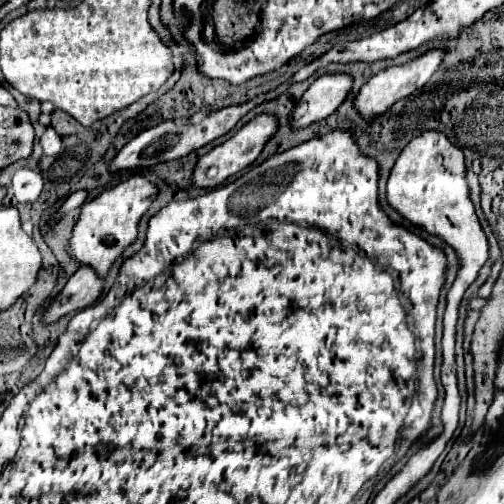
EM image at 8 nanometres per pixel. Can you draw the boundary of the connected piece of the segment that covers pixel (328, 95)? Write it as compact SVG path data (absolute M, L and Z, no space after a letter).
M322 74L316 78L316 82L304 92L300 100L300 106L306 106L306 112L302 116L296 116L292 120L292 126L304 128L316 120L330 116L346 100L352 84L354 78L350 74Z

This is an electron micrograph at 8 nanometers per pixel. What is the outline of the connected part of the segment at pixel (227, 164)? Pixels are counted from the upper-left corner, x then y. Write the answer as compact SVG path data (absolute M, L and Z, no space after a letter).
M258 114L254 116L250 122L246 122L232 138L228 138L224 144L212 148L208 154L204 154L194 170L194 178L192 184L200 186L200 188L214 188L220 186L228 176L242 172L244 168L248 168L264 150L264 146L268 144L268 140L278 132L278 116L276 114Z

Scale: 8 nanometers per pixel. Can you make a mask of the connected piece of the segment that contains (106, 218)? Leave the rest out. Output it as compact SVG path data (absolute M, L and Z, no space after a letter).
M134 174L128 180L104 190L94 200L82 206L80 218L74 226L68 254L76 258L80 264L90 264L100 276L106 276L110 266L122 252L136 242L138 236L138 222L142 214L150 208L154 198L158 196L158 186L152 184L144 174Z

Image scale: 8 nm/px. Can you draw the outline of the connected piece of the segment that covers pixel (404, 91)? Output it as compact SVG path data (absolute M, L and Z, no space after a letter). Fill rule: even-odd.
M428 50L426 54L414 58L414 60L406 62L406 64L390 66L390 68L378 72L376 76L372 76L372 78L360 88L360 92L358 92L356 100L354 100L354 102L356 102L356 108L358 108L360 114L364 114L364 118L368 118L368 120L372 120L376 114L386 112L396 100L410 96L416 88L422 88L422 86L430 80L430 76L436 72L436 68L442 64L444 56L446 56L444 50Z

